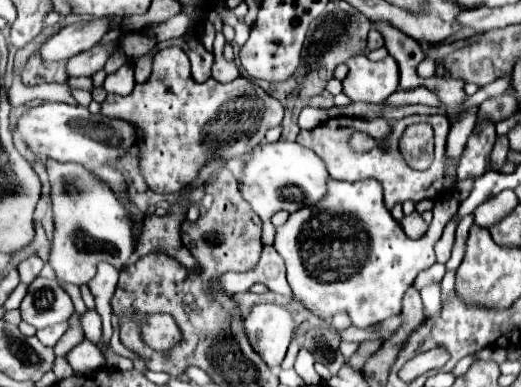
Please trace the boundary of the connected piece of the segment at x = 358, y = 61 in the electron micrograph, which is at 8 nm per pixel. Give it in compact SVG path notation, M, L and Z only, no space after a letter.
M357 55L347 61L347 67L349 75L343 81L343 93L353 101L383 103L399 89L399 67L393 57L373 63L365 55Z

